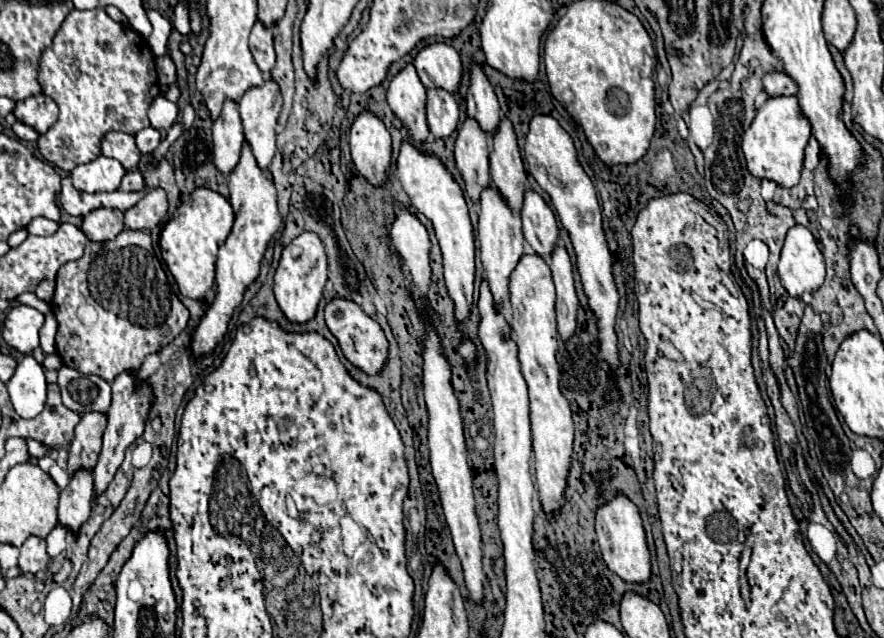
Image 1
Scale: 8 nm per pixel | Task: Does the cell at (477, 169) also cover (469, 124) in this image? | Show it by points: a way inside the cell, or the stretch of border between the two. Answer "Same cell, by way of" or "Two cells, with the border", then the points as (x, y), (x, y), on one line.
Same cell, by way of (476, 148)

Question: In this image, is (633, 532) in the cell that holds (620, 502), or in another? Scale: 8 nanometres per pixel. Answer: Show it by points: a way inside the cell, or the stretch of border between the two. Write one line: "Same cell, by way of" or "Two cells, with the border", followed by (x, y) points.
Same cell, by way of (627, 517)

